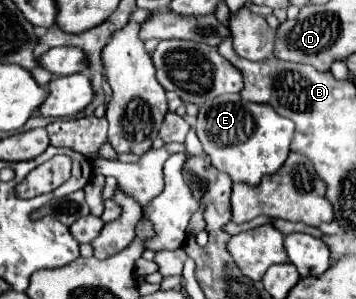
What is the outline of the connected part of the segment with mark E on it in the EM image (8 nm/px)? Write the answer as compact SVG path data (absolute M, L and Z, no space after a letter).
M223 94L199 108L195 130L219 172L227 172L233 182L255 186L265 174L275 174L287 160L295 124L279 116L269 104L253 104L245 102L239 94Z

